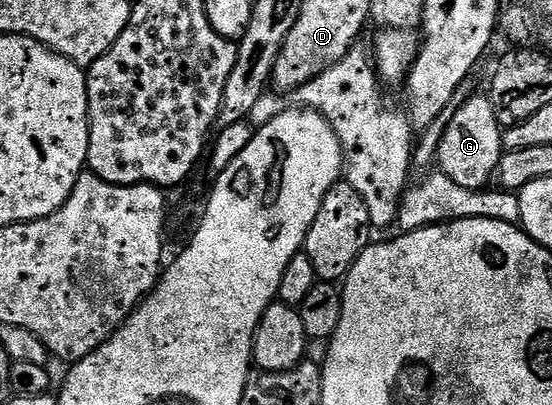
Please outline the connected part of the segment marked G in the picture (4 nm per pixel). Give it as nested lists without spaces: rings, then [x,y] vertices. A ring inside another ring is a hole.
[[[488,97],[469,98],[461,107],[459,106],[452,111],[453,119],[451,114],[448,119],[449,127],[437,146],[436,165],[447,176],[451,176],[455,184],[472,190],[483,190],[494,181],[497,173],[497,165],[503,153],[503,128],[495,120],[495,108]]]

